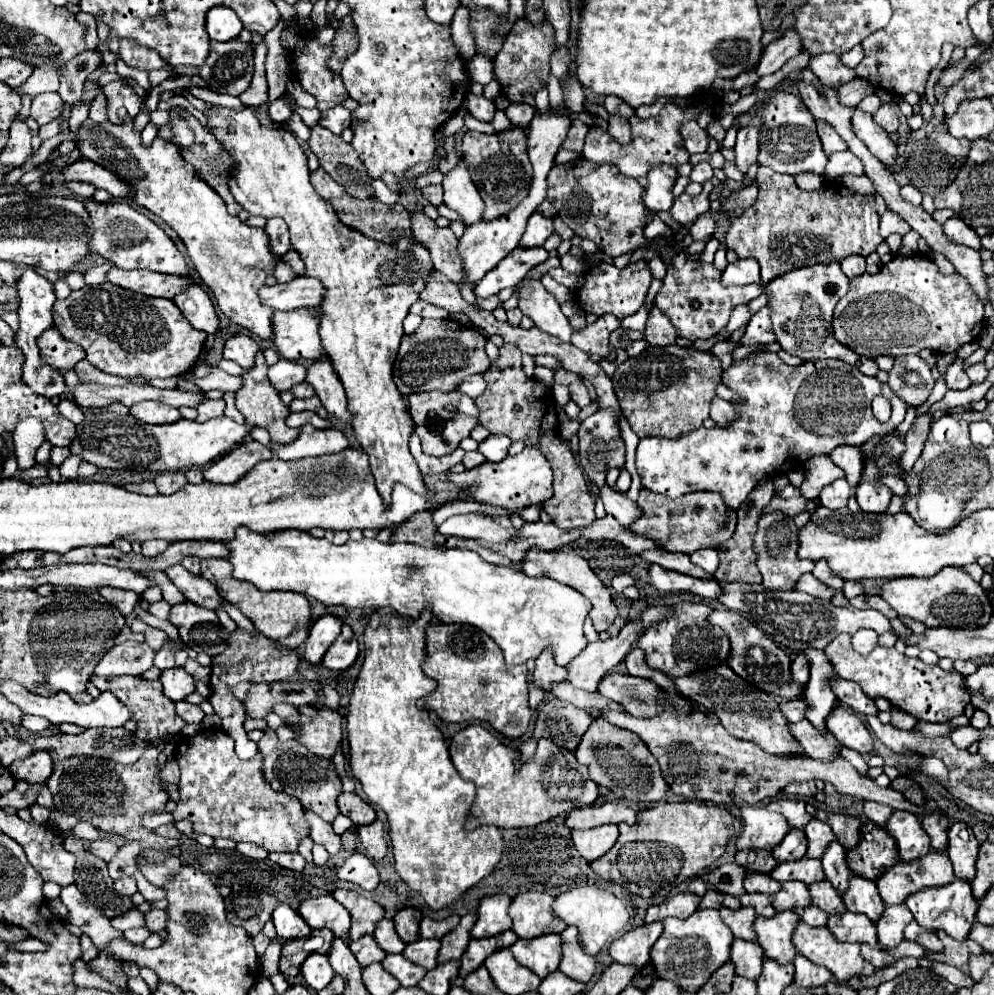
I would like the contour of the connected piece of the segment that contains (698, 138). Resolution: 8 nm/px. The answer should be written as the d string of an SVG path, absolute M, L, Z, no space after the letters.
M689 120L689 122L685 122L681 126L681 136L685 140L685 148L689 150L689 154L707 152L709 136L707 136L707 132L695 120Z

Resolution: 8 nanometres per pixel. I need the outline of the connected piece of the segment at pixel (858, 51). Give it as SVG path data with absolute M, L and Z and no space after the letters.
M855 46L855 48L851 48L849 52L845 52L845 54L841 56L841 62L843 62L845 66L849 66L849 68L855 68L861 60L863 60L863 48L861 48L861 46Z

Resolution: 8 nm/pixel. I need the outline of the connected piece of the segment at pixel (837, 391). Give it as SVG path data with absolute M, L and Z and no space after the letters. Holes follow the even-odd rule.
M767 352L759 356L745 358L741 362L733 362L723 372L723 384L735 390L743 402L731 402L735 408L735 420L727 428L711 428L711 430L695 430L677 440L665 438L643 438L637 446L637 474L641 484L657 494L679 498L689 492L717 492L723 502L737 510L749 492L763 480L771 480L779 474L787 474L800 467L800 462L807 462L817 454L829 454L837 446L851 444L861 446L873 436L885 436L895 426L899 426L905 418L905 404L893 396L893 390L879 382L877 378L861 374L857 368L851 368L843 360L813 360L803 362L801 366L787 366L779 360L777 354ZM875 396L885 396L891 402L891 418L887 424L881 424L873 418L871 402Z

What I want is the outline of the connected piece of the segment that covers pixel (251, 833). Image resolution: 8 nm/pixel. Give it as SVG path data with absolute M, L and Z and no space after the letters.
M211 728L203 734L191 736L179 742L175 760L181 768L179 780L179 802L173 810L173 820L189 820L193 832L209 834L213 838L231 838L235 842L253 842L263 846L269 852L297 852L297 846L303 838L309 836L309 822L305 820L305 810L301 802L285 792L275 792L263 774L263 756L255 754L249 760L241 760L235 754L235 742L221 728Z

